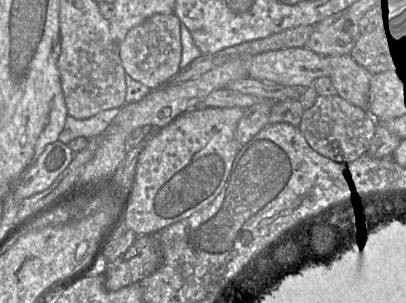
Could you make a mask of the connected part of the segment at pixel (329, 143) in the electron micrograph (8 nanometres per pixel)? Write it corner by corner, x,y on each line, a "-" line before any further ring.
338,94
331,96
319,95
312,107
305,110
299,124
299,129
310,147
319,154
336,163
353,163
366,155
377,129
377,121
365,109
353,105

